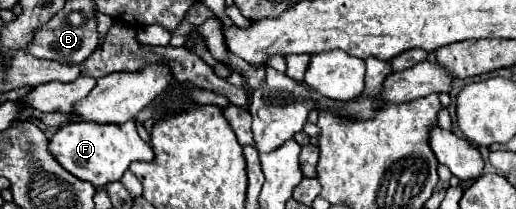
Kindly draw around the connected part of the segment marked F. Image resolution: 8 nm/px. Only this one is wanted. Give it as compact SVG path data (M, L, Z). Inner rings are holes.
M134 120L124 122L124 124L68 122L68 124L60 126L58 132L52 136L50 154L70 174L74 174L80 180L90 182L96 188L102 188L102 186L106 186L110 182L120 180L122 174L128 170L130 162L134 162L134 160L150 162L154 158L154 152L150 148L150 144L146 144L138 136Z

